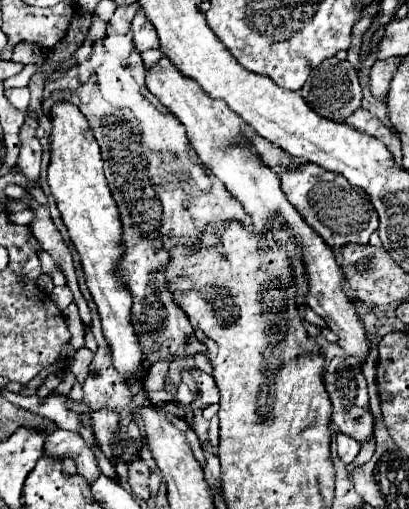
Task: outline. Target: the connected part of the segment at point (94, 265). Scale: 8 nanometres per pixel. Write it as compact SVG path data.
M57 102L51 108L51 124L53 124L51 162L49 162L49 176L47 176L49 190L57 202L63 224L69 230L69 238L79 254L87 288L97 304L103 322L103 334L113 352L113 364L121 374L129 378L129 384L141 384L139 382L141 344L131 324L131 296L115 270L123 252L121 220L119 220L117 204L103 176L103 160L101 160L99 144L85 116L71 102Z

